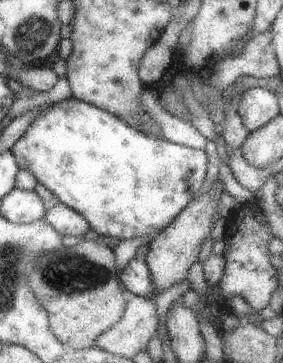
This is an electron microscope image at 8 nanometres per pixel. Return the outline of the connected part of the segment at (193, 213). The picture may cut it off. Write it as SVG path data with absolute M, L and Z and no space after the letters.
M217 177L207 192L203 192L195 200L191 199L189 204L175 215L172 222L162 228L161 232L148 242L149 248L144 261L150 272L152 285L157 292L186 278L187 269L197 261L199 246L209 236L214 222L213 216L216 218L214 213L216 212L217 200L222 192L224 192L222 183Z

